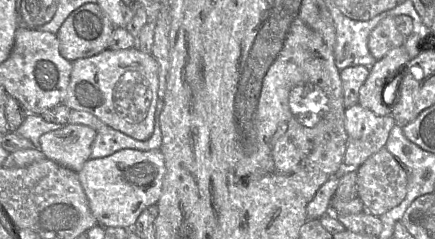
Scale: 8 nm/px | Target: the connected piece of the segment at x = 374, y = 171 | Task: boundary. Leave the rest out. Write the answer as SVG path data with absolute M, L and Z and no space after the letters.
M385 147L371 155L357 168L357 196L364 204L364 211L382 216L399 205L405 198L408 187L408 175L398 159Z

